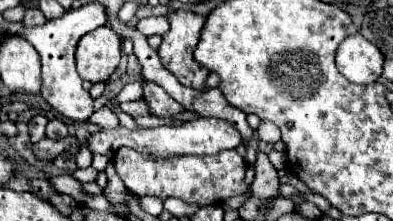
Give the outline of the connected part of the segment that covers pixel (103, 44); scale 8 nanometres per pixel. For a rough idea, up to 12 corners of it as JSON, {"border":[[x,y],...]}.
{"border":[[101,26],[79,40],[77,72],[107,82],[121,42]]}

